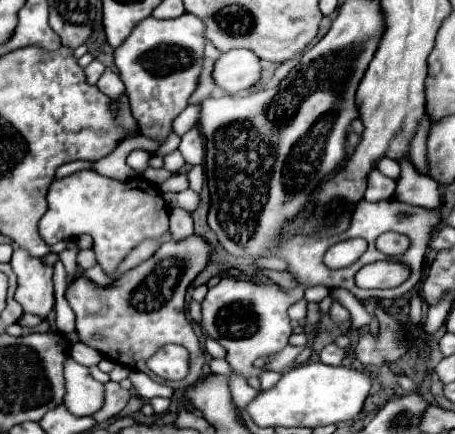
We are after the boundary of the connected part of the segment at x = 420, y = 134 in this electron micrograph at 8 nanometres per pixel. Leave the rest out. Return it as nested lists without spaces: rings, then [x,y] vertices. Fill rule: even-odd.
[[[425,114],[416,128],[416,134],[410,142],[410,162],[416,166],[418,172],[426,174],[428,170],[428,160],[426,160],[426,136],[428,136],[428,126],[430,126],[430,118]]]

